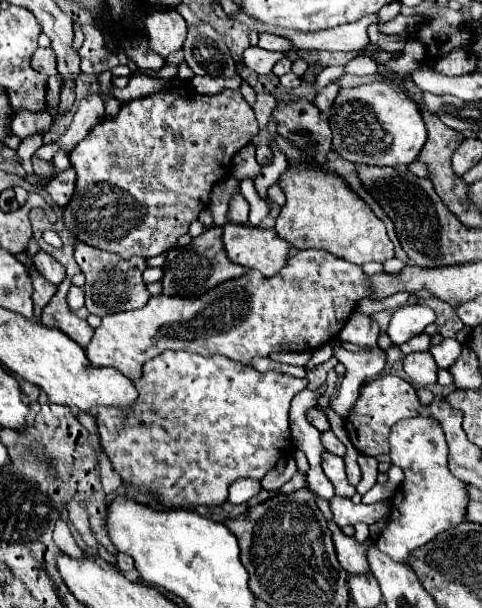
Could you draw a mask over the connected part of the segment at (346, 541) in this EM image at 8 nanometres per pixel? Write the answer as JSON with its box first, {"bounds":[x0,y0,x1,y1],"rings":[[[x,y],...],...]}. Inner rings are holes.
{"bounds":[329,522,369,574],"rings":[[[329,522],[329,528],[331,528],[331,534],[333,534],[333,544],[337,548],[337,556],[339,556],[341,566],[349,574],[351,572],[369,572],[367,556],[365,556],[367,542],[365,544],[357,544],[355,538],[343,536],[341,528],[337,524],[333,524],[333,522]]]}

